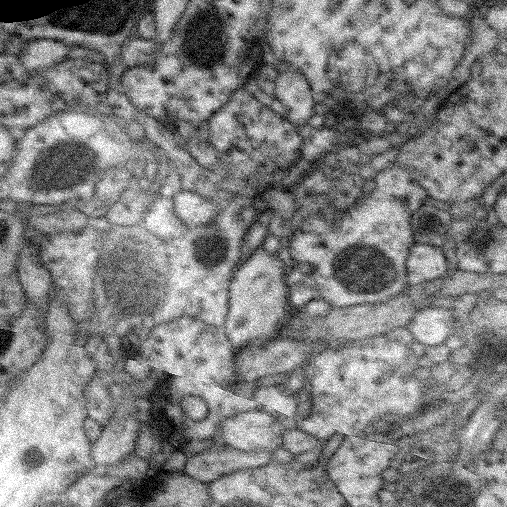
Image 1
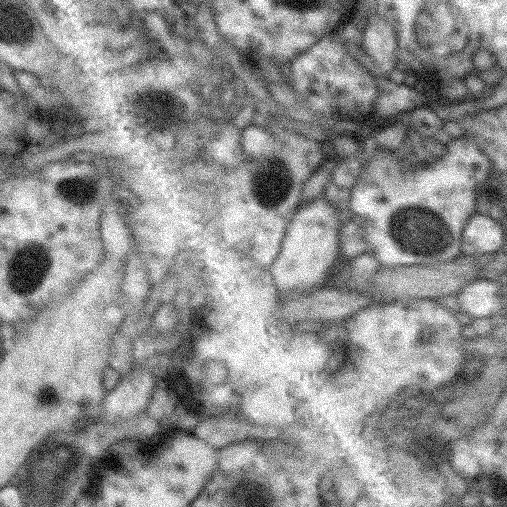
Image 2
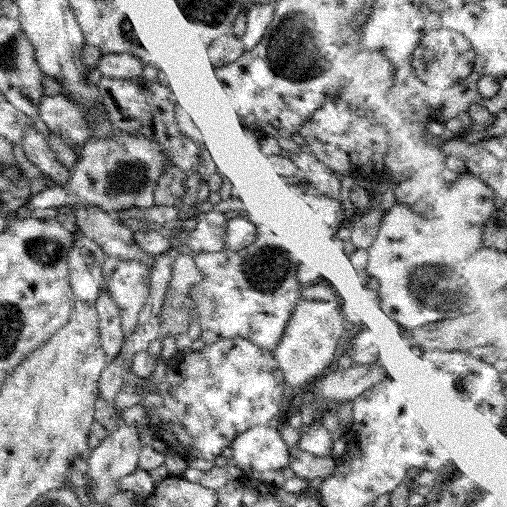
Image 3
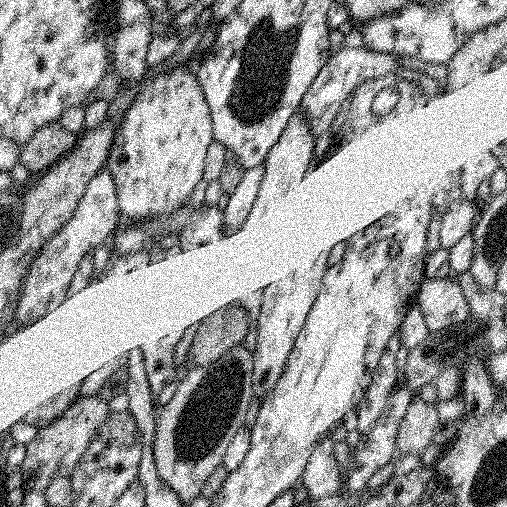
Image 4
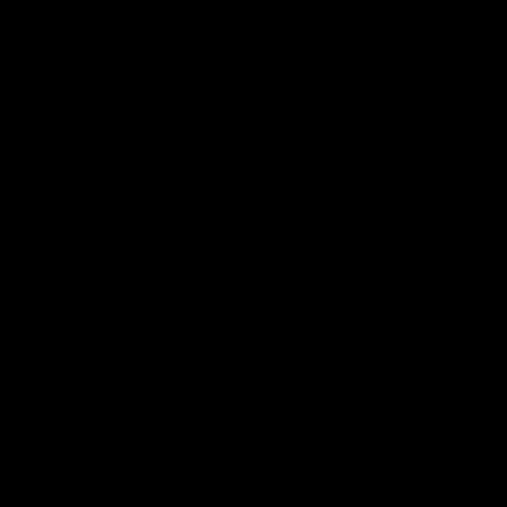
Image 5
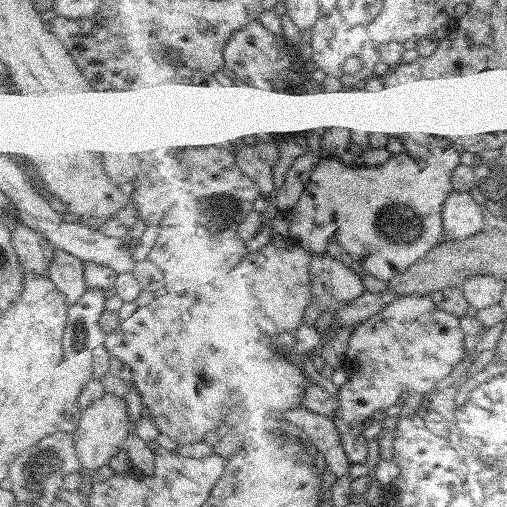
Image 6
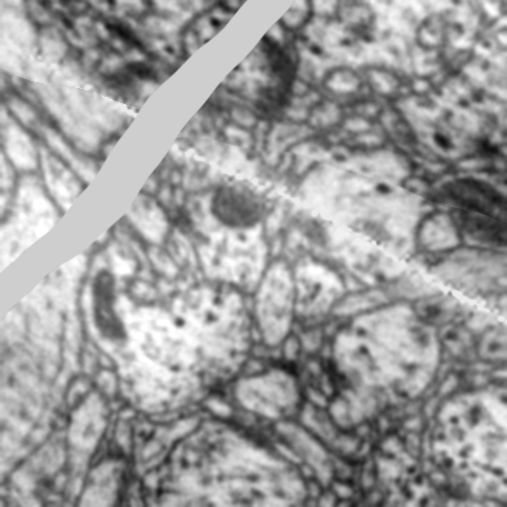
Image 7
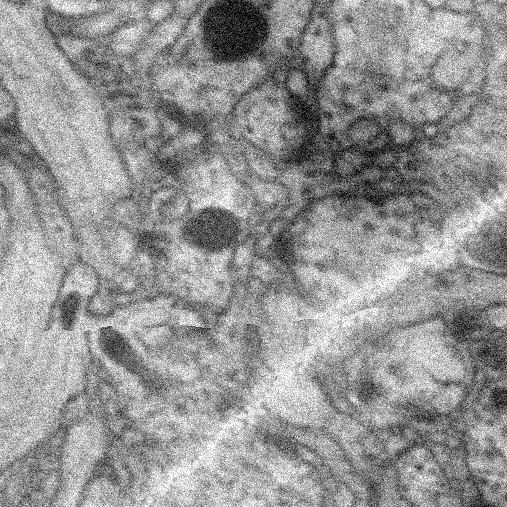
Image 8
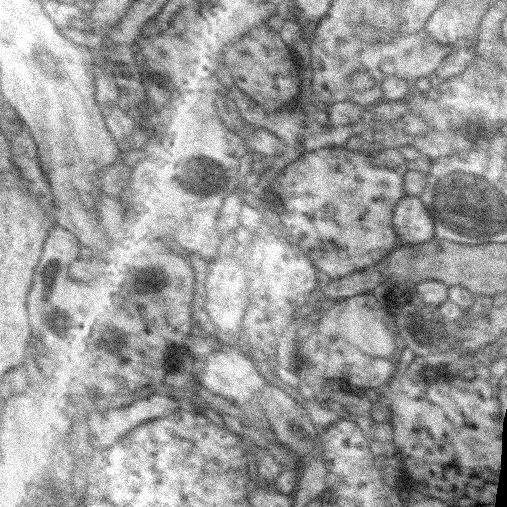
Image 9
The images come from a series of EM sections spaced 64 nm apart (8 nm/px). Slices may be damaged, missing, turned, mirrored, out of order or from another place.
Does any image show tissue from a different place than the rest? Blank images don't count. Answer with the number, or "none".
4

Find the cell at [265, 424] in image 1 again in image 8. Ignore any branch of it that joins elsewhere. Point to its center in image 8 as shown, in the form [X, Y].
[299, 400]

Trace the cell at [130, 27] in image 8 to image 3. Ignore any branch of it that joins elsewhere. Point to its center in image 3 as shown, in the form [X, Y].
[226, 49]

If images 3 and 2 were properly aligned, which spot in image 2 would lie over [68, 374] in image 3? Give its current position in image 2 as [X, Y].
[90, 317]

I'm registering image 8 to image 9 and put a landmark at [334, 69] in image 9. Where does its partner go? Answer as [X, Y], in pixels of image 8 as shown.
[341, 118]

